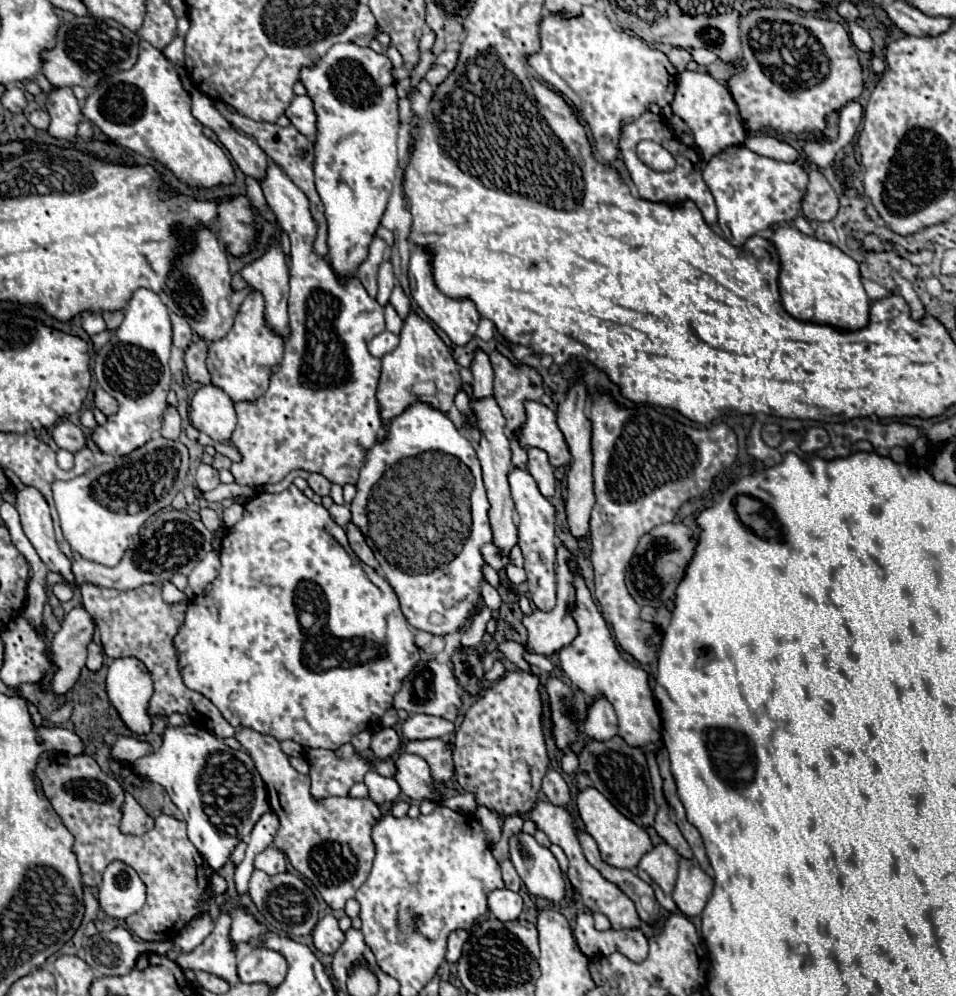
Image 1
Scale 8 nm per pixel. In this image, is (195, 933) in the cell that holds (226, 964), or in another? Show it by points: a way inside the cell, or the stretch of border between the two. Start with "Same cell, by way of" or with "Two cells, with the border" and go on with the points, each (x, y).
Two cells, with the border (174, 944), (185, 950), (185, 953), (195, 949), (195, 947), (198, 947), (211, 935), (211, 931), (213, 931), (215, 926), (214, 919)

